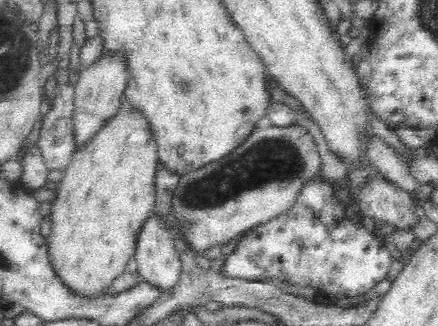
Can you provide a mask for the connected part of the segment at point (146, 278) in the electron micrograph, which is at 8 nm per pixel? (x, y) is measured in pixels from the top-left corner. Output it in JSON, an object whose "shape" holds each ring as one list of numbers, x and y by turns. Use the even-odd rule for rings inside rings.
{"shape":[[157,216,144,224,139,234,134,263,141,281,160,293,175,288,182,276,182,260,177,252,179,243,164,231]]}

